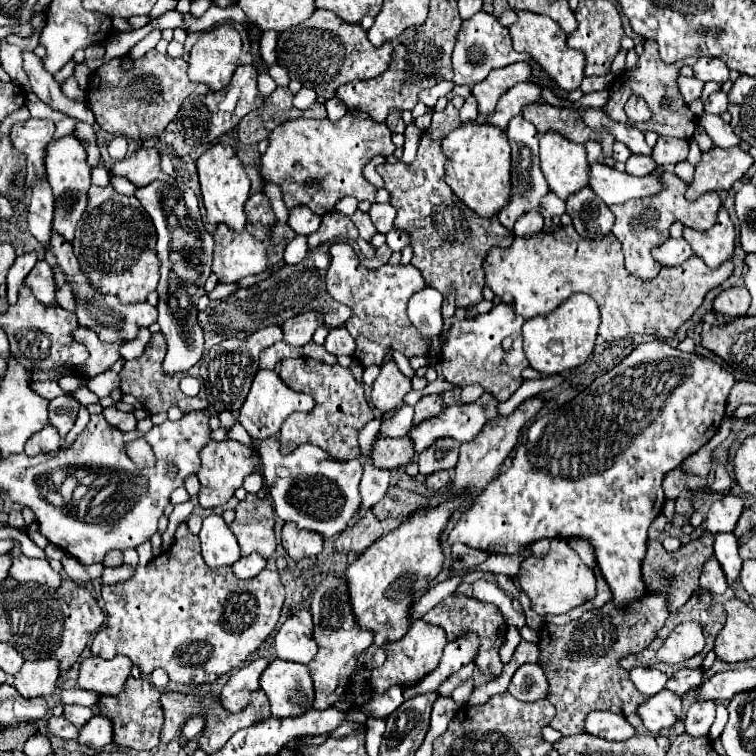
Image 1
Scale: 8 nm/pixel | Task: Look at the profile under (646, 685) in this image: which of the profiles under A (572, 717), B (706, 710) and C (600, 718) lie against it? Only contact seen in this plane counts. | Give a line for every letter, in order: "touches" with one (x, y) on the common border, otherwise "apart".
A: touches (634, 685)
B: apart
C: apart

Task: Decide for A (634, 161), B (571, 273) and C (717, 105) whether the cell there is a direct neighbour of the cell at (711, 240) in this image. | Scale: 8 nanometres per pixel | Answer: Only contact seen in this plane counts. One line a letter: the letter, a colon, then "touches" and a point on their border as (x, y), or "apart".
A: apart
B: touches (707, 264)
C: apart

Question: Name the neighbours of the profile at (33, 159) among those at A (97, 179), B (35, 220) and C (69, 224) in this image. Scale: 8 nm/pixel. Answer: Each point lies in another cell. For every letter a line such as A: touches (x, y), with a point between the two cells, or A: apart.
A: apart
B: touches (37, 184)
C: touches (45, 158)

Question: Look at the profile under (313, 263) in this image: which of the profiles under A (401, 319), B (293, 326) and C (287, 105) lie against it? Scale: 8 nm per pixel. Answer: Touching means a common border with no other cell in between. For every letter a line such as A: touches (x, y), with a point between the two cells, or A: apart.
A: touches (328, 292)
B: touches (305, 312)
C: apart

